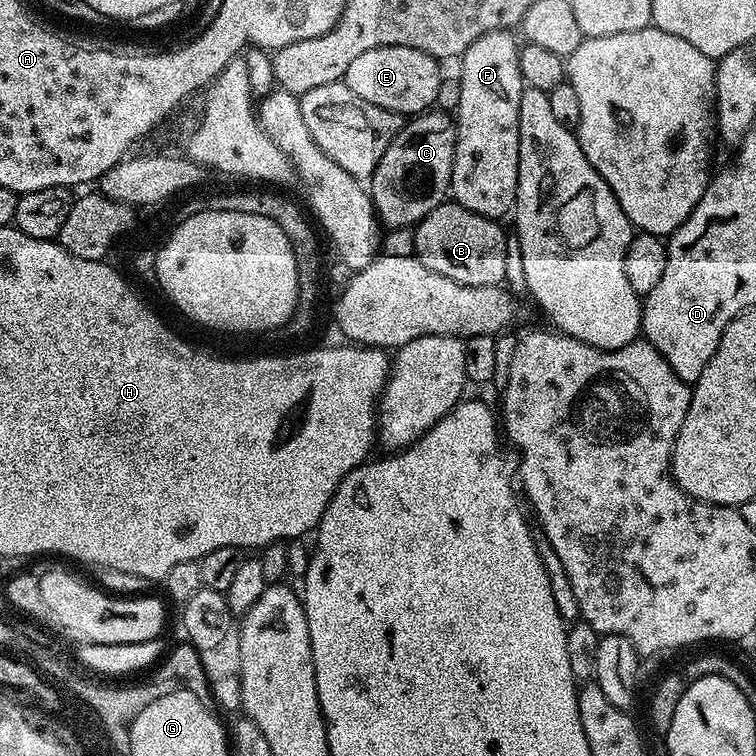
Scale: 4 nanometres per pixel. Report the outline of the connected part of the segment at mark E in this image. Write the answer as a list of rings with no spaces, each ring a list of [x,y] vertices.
[[[382,46],[366,50],[366,54],[354,58],[342,83],[350,86],[358,98],[366,98],[366,102],[374,102],[374,106],[382,106],[391,112],[399,112],[401,117],[411,118],[429,111],[436,104],[438,86],[442,79],[439,67],[441,65],[436,57],[422,50],[406,46]]]

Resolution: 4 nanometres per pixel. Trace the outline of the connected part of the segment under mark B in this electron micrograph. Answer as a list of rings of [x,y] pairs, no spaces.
[[[455,202],[434,206],[426,218],[415,225],[414,255],[434,274],[446,274],[466,286],[500,286],[508,272],[508,240],[490,216],[479,216]]]

